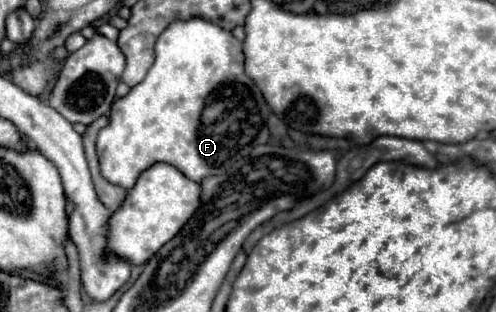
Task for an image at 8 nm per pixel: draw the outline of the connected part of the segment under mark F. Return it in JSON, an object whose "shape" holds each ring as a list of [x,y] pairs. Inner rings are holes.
{"shape":[[[205,19],[173,21],[155,43],[155,63],[147,77],[113,103],[109,113],[111,121],[99,131],[97,157],[101,175],[113,185],[131,189],[145,169],[155,163],[169,163],[185,177],[199,183],[205,177],[225,173],[237,159],[249,155],[253,145],[267,143],[267,115],[269,105],[255,83],[245,75],[243,43],[229,31]],[[209,109],[211,117],[205,117],[205,111]]]}

